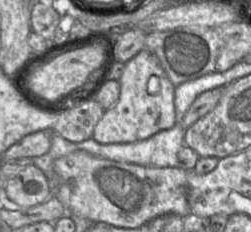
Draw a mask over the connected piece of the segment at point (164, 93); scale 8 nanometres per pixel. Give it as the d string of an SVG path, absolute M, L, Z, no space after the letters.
M143 49L125 63L119 83L119 99L104 112L96 125L92 136L95 141L100 144L133 143L148 139L175 125L175 86L153 53Z

